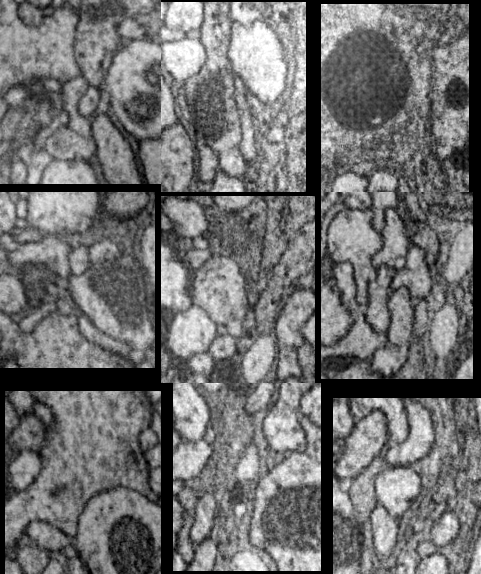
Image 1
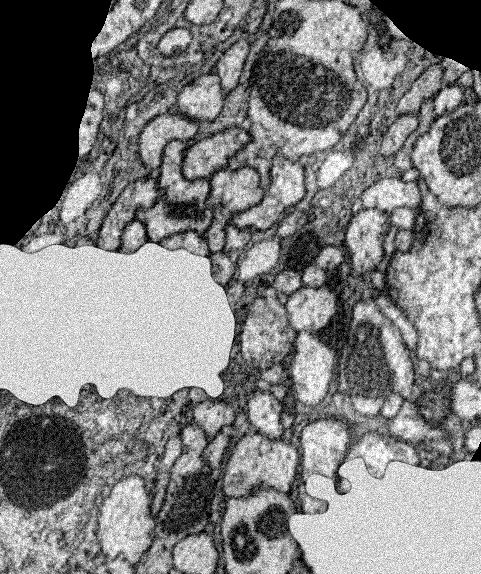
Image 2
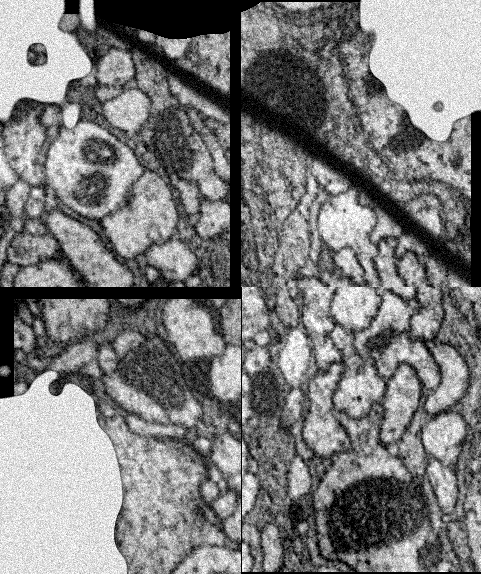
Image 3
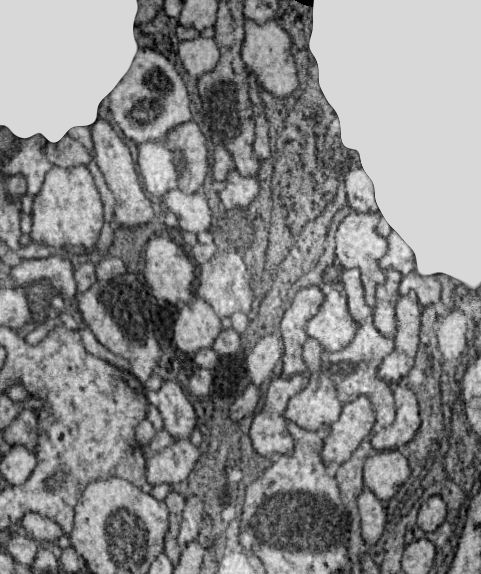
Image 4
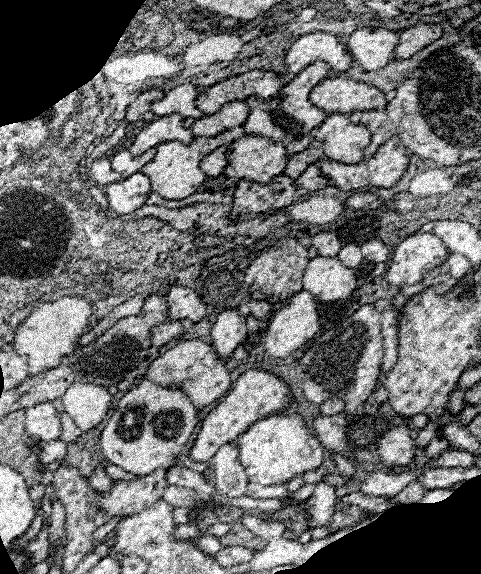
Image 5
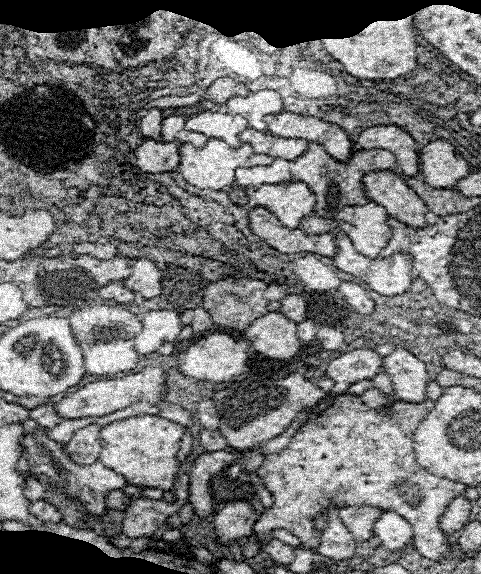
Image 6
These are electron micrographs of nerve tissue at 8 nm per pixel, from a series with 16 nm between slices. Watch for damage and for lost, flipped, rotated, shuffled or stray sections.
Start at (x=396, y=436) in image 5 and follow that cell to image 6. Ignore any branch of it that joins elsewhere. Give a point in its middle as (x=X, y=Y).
(x=236, y=519)

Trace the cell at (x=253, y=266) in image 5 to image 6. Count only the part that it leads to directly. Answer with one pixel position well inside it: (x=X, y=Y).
(x=235, y=303)

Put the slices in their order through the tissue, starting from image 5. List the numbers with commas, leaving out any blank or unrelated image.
5, 2, 3, 1, 4, 6

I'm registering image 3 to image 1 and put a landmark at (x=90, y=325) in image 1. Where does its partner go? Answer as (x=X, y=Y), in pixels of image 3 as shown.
(x=137, y=419)

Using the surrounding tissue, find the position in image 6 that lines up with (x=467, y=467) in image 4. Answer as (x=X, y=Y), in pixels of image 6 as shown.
(x=446, y=83)

